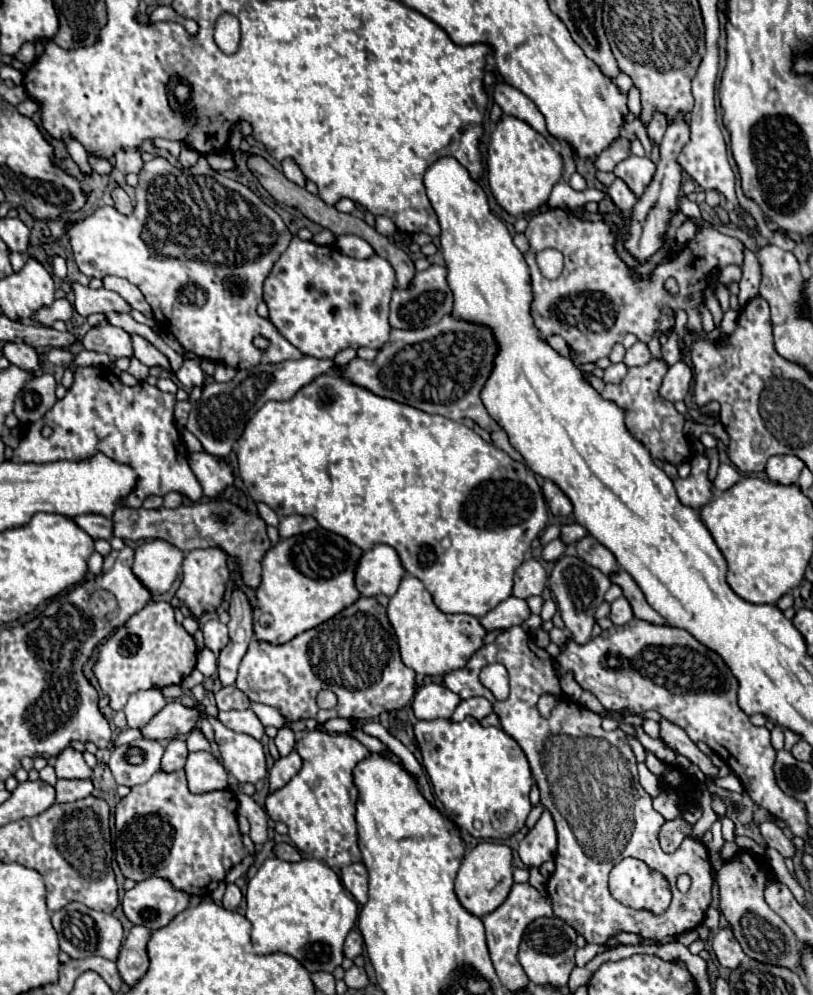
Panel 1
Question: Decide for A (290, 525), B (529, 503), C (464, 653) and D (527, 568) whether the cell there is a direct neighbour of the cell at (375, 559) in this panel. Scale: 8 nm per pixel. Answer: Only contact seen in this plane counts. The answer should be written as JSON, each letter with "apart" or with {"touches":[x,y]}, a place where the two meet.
{"A":"apart","B":{"touches":[394,550]},"C":{"touches":[398,585]},"D":"apart"}

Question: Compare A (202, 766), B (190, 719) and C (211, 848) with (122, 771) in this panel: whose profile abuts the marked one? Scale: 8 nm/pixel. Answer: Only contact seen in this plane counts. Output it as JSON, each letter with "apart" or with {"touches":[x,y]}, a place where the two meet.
{"A":"apart","B":{"touches":[151,739]},"C":{"touches":[148,779]}}

